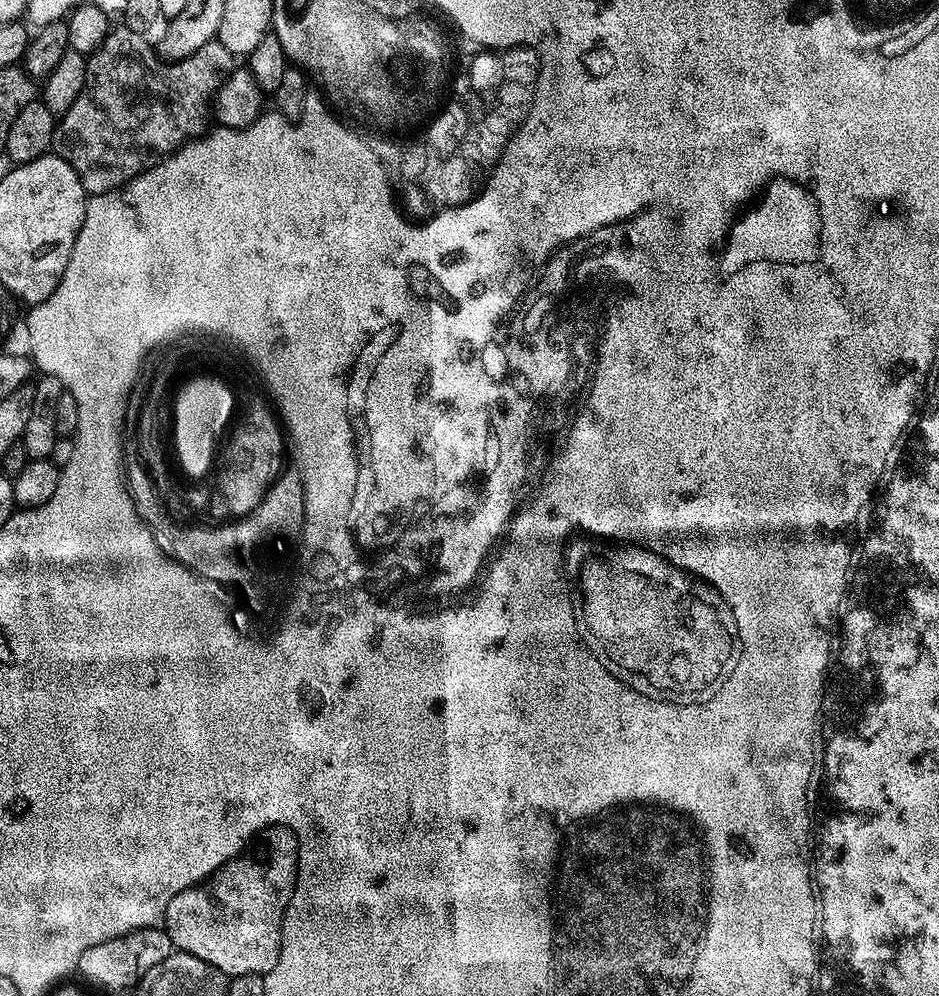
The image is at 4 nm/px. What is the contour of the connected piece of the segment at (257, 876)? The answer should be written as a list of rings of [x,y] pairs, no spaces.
[[[289,828],[264,829],[247,851],[223,864],[210,877],[208,892],[197,886],[170,898],[162,924],[172,939],[173,949],[210,962],[210,966],[222,970],[229,978],[242,974],[263,976],[274,970],[282,942],[280,927],[296,889],[299,861],[300,843]]]

